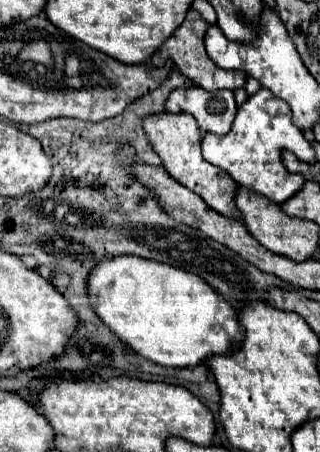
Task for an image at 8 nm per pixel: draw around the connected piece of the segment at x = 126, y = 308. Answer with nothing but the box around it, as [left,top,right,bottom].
[89,255,243,367]

